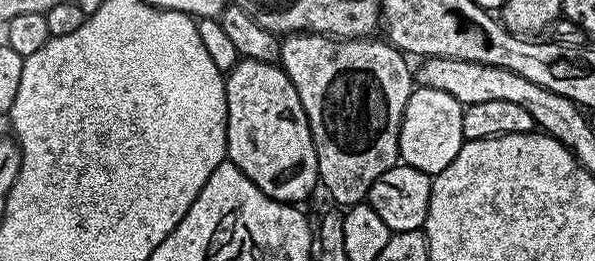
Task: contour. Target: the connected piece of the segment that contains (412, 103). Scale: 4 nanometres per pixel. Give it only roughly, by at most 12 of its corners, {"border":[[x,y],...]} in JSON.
{"border":[[443,89],[409,94],[399,159],[430,177],[466,138],[463,104]]}

